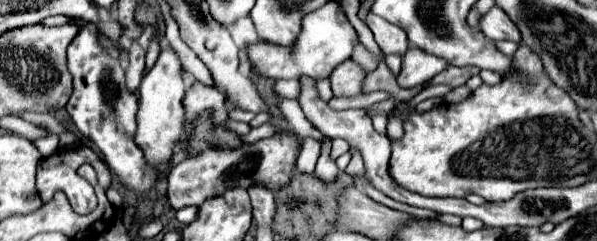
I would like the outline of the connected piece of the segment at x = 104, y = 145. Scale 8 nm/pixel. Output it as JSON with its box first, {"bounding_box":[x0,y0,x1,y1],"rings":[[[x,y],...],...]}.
{"bounding_box":[66,27,158,193],"rings":[[[84,27],[70,43],[68,69],[74,77],[74,93],[66,103],[66,111],[70,113],[76,129],[102,151],[106,165],[128,189],[136,193],[150,191],[156,185],[158,171],[152,171],[146,165],[142,149],[134,143],[138,97],[128,93],[120,61],[102,51],[98,33],[92,27]]]}

